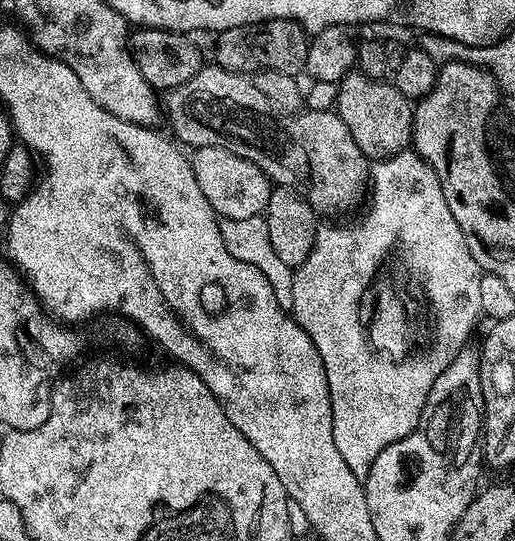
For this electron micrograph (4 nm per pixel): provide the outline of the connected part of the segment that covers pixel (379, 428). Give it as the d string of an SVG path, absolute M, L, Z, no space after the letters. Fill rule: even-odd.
M403 149L391 158L373 163L372 189L369 191L365 210L366 215L351 226L319 225L312 252L308 252L306 259L295 270L284 264L284 260L280 260L280 256L276 256L276 251L272 249L265 217L248 220L221 219L224 248L228 248L228 252L232 252L236 260L251 262L256 268L260 268L260 272L264 272L264 276L268 276L268 284L272 284L276 300L280 300L280 304L288 308L300 328L308 332L312 344L316 344L316 352L320 352L332 400L332 440L336 440L336 448L340 451L340 456L344 456L344 464L348 464L348 468L352 468L352 472L360 480L365 479L366 471L372 468L376 453L374 438L378 444L387 446L396 444L396 440L404 440L406 429L416 429L424 404L428 400L428 392L432 392L436 373L435 367L428 364L422 366L424 379L414 380L414 388L420 388L420 392L410 400L408 363L400 360L400 368L394 368L394 360L387 360L369 346L362 345L365 329L362 323L363 314L358 306L361 304L361 297L379 277L378 265L381 264L382 257L389 252L390 246L398 242L407 264L422 277L426 298L434 309L434 358L438 364L449 362L471 341L470 326L476 325L478 318L483 317L480 308L480 280L484 273L476 264L476 256L472 256L472 248L468 248L468 240L464 240L464 232L460 232L460 224L456 224L456 216L452 216L448 208L448 200L444 200L444 188L440 188L436 172L413 149ZM398 376L402 376L404 382L394 382Z

